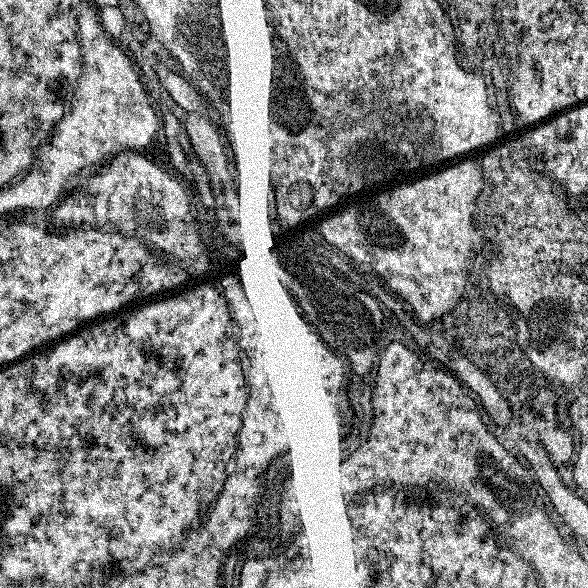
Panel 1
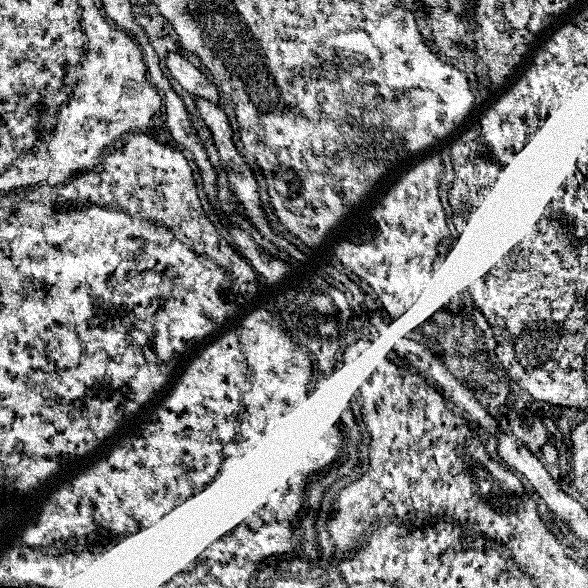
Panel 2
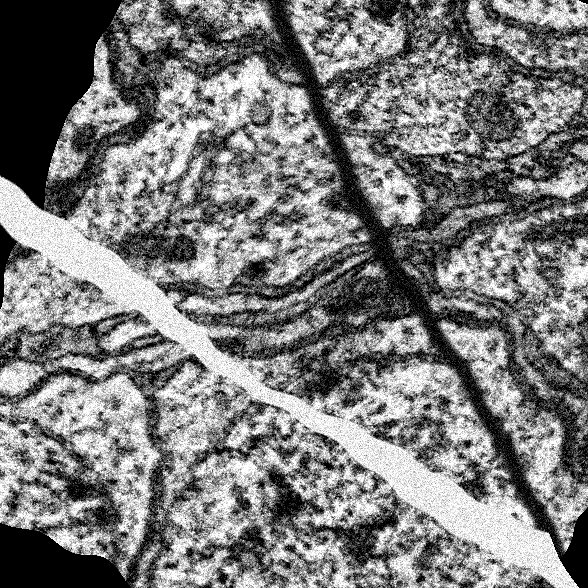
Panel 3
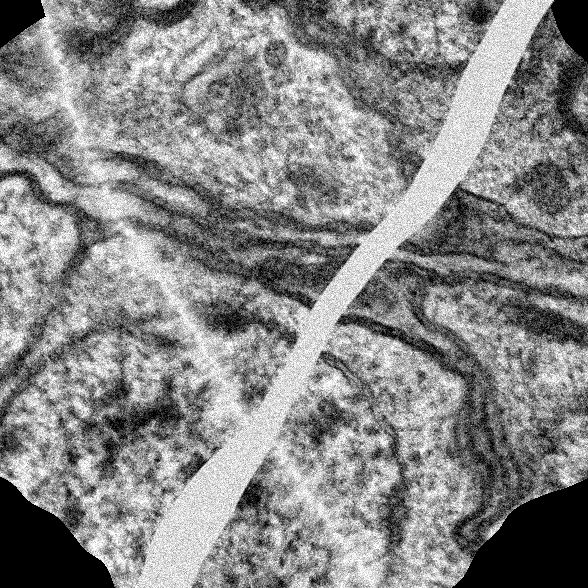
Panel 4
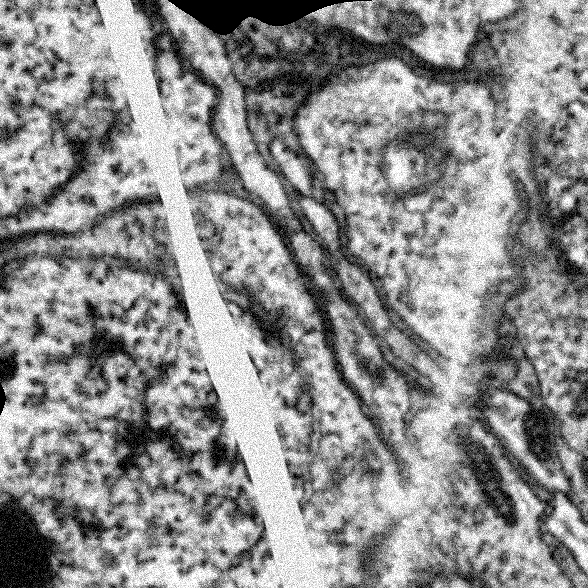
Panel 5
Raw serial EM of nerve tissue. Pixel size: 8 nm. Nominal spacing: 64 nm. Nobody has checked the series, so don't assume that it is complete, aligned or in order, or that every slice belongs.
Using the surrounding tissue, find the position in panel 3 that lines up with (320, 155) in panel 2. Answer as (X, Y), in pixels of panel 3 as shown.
(248, 227)

